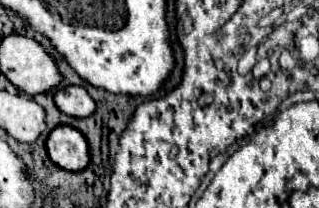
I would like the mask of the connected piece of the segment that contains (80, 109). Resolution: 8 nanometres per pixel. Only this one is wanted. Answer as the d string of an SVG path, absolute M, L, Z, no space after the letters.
M77 85L57 89L53 95L53 101L59 107L59 111L71 117L89 117L95 111L95 103L91 95Z

